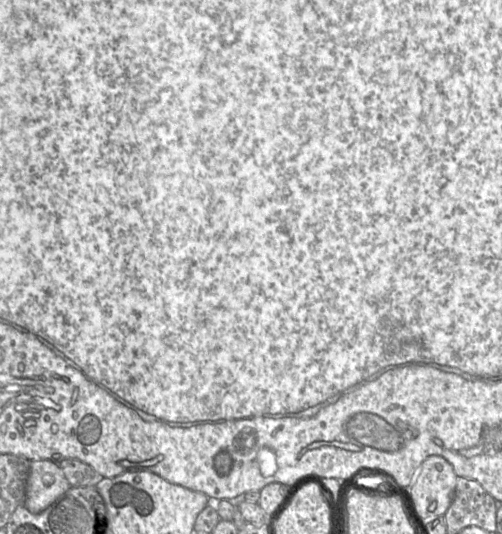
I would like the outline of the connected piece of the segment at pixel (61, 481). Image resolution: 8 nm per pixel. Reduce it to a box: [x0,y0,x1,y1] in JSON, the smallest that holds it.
[24,461,70,514]

